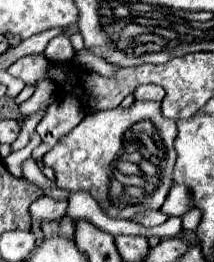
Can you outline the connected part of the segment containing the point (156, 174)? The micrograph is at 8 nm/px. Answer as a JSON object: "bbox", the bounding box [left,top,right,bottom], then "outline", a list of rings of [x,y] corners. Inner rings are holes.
{"bbox":[44,101,176,219],"outline":[[[134,101],[128,109],[108,109],[108,111],[96,111],[80,121],[72,129],[72,133],[60,137],[56,147],[44,155],[44,165],[52,167],[56,173],[56,183],[62,189],[68,191],[88,191],[104,213],[116,219],[132,219],[134,215],[148,211],[148,209],[160,209],[170,187],[172,187],[172,165],[176,161],[174,151],[174,137],[176,137],[176,121],[166,119],[160,113],[160,103],[154,101]],[[136,121],[152,121],[156,125],[156,131],[160,139],[166,143],[166,147],[156,149],[156,153],[150,153],[150,163],[146,163],[146,171],[140,171],[142,185],[130,185],[130,179],[116,179],[116,157],[120,157],[124,133],[136,123]]]}

